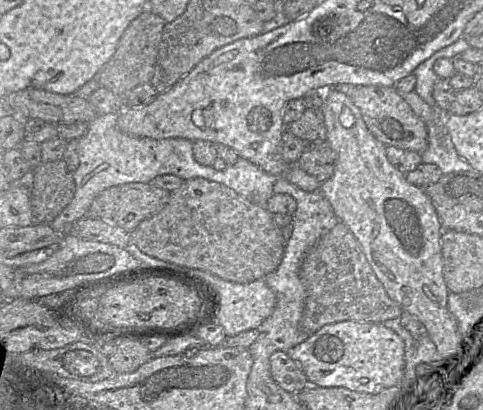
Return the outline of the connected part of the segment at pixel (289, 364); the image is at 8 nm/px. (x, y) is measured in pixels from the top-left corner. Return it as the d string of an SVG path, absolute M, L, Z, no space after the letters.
M277 350L271 355L270 371L275 382L291 394L298 394L307 386L303 369L285 351Z

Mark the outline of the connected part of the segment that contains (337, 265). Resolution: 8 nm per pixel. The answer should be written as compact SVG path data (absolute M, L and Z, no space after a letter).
M342 222L321 237L306 254L300 268L300 279L306 290L306 301L299 329L309 336L335 322L383 323L401 315L401 307L388 296L358 241Z

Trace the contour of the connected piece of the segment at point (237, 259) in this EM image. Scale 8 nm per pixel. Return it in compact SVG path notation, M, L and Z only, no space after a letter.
M194 178L184 181L181 187L171 191L169 201L164 209L157 215L140 222L131 233L131 241L135 243L142 252L157 259L191 269L203 270L231 282L250 283L262 279L268 274L276 271L282 262L287 242L284 240L282 228L275 223L273 214L275 213L270 213L264 206L250 202L224 184L209 181L204 178Z

